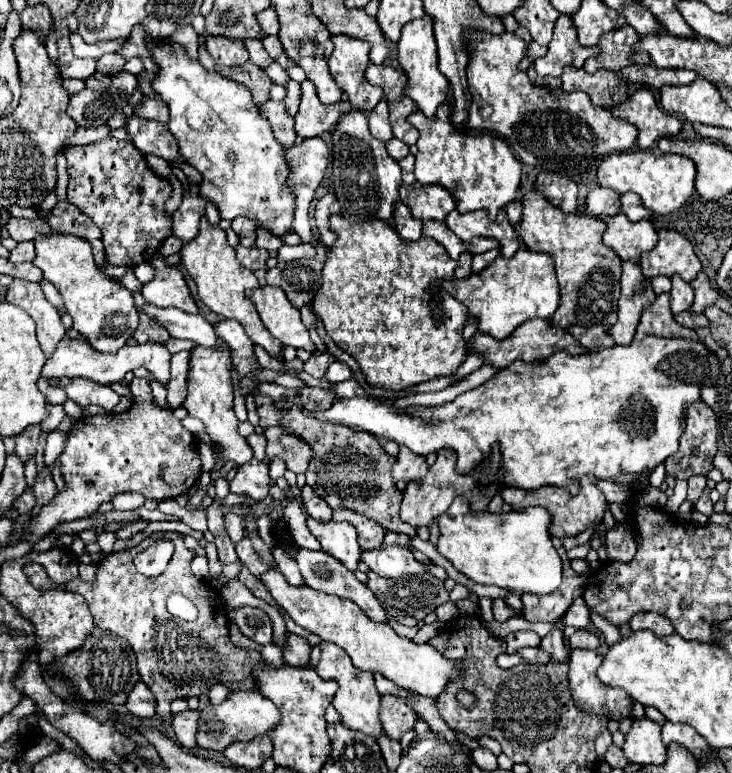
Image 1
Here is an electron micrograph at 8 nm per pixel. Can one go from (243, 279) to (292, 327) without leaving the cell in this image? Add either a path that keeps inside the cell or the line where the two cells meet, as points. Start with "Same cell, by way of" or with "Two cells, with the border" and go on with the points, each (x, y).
Two cells, with the border (260, 286), (253, 290), (253, 293), (250, 295), (251, 300), (255, 304), (265, 328), (275, 338), (278, 338), (284, 347)

